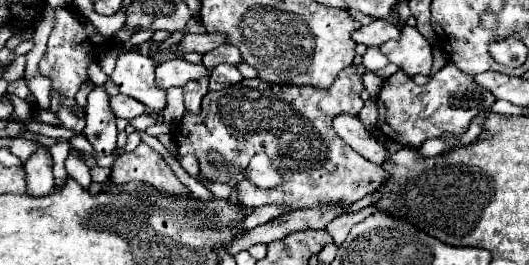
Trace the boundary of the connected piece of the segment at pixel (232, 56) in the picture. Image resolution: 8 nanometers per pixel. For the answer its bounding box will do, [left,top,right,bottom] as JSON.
[203,43,243,69]

